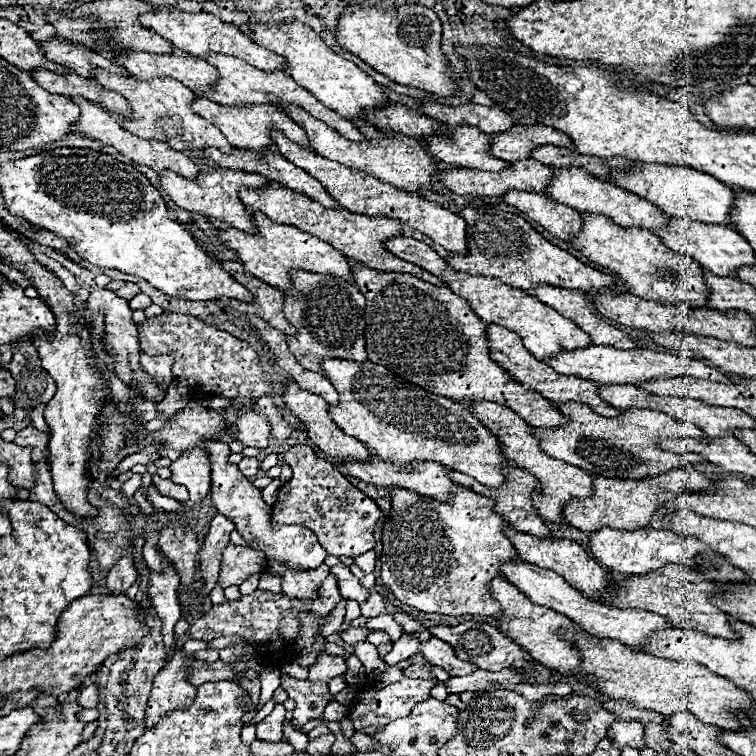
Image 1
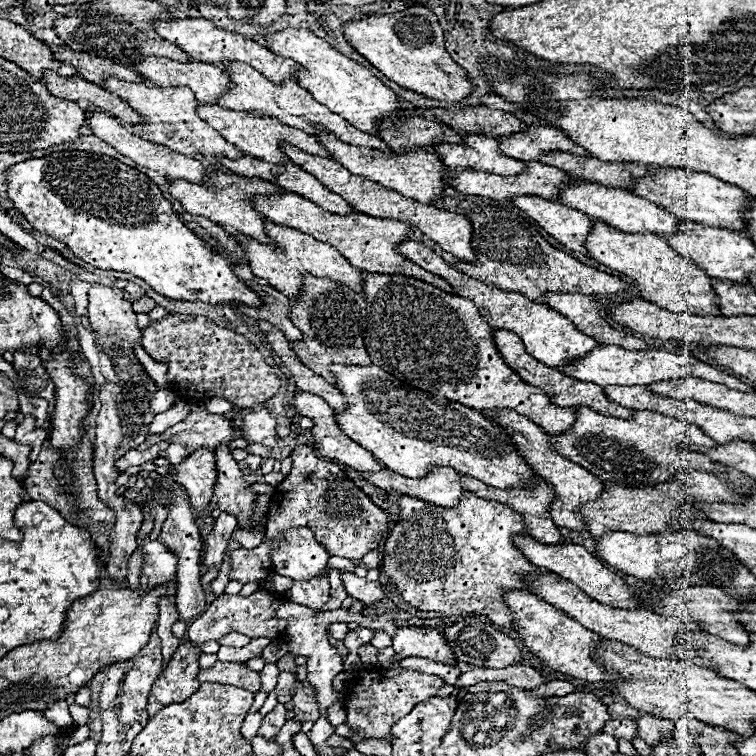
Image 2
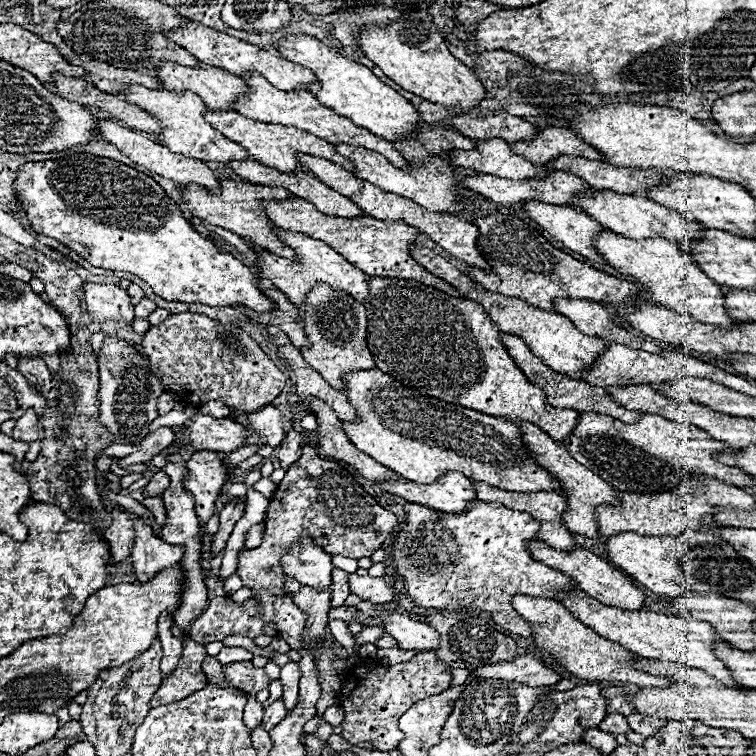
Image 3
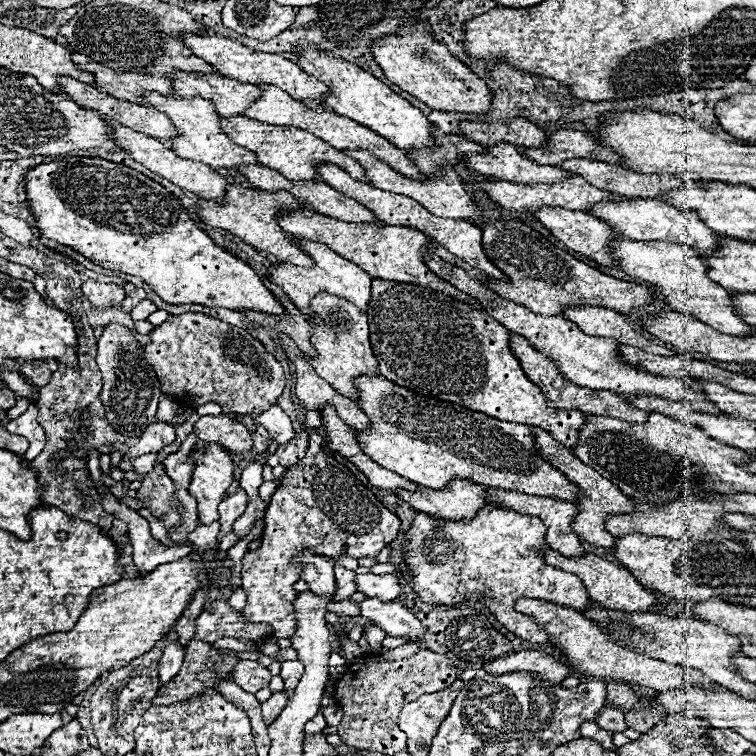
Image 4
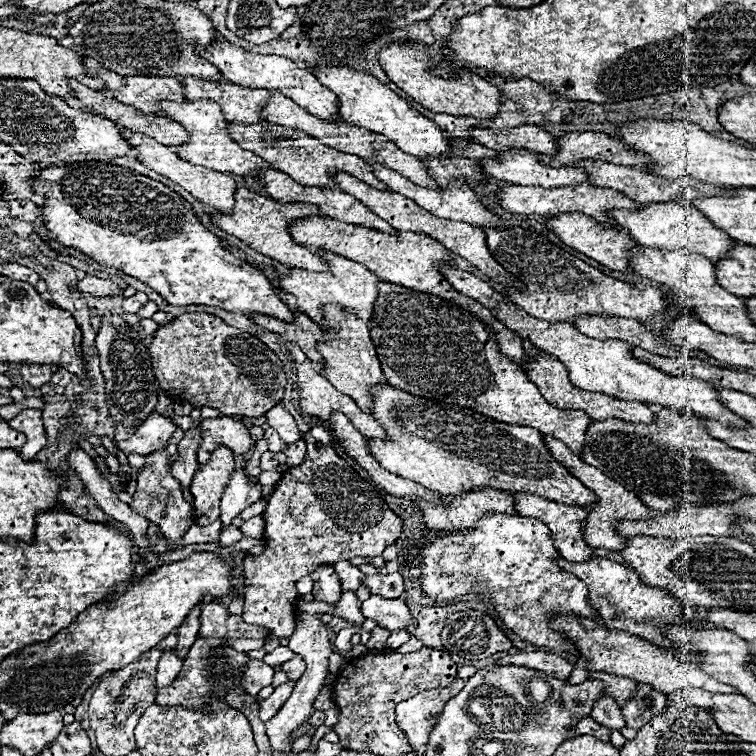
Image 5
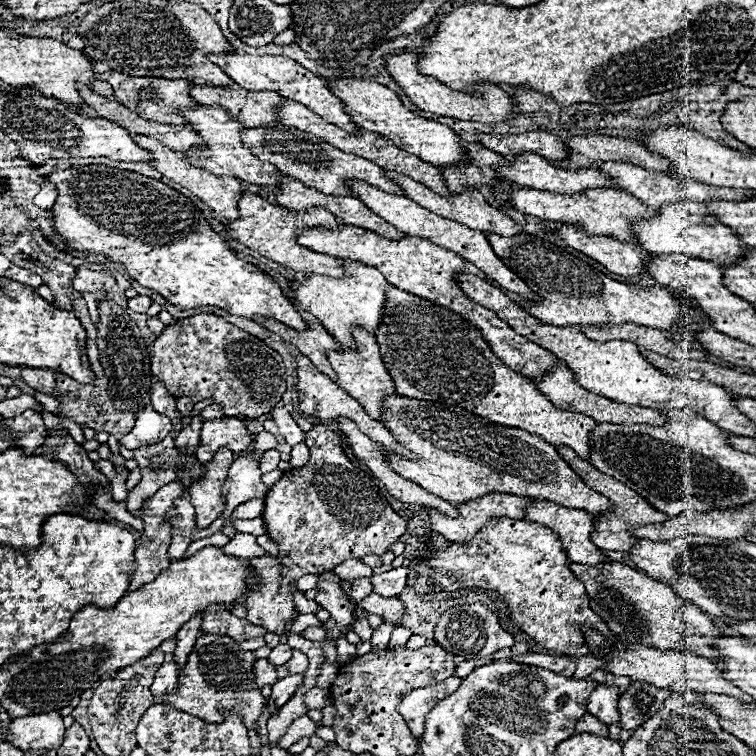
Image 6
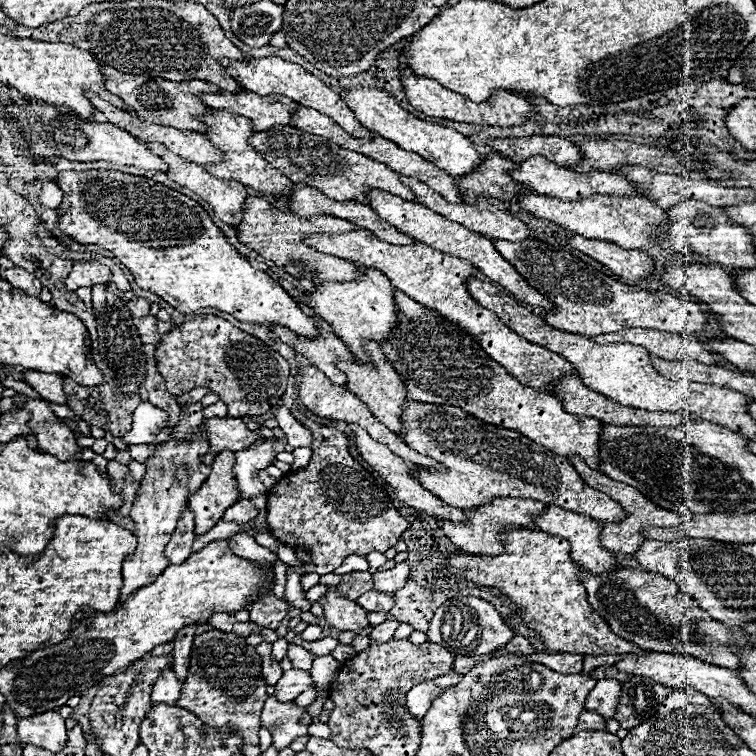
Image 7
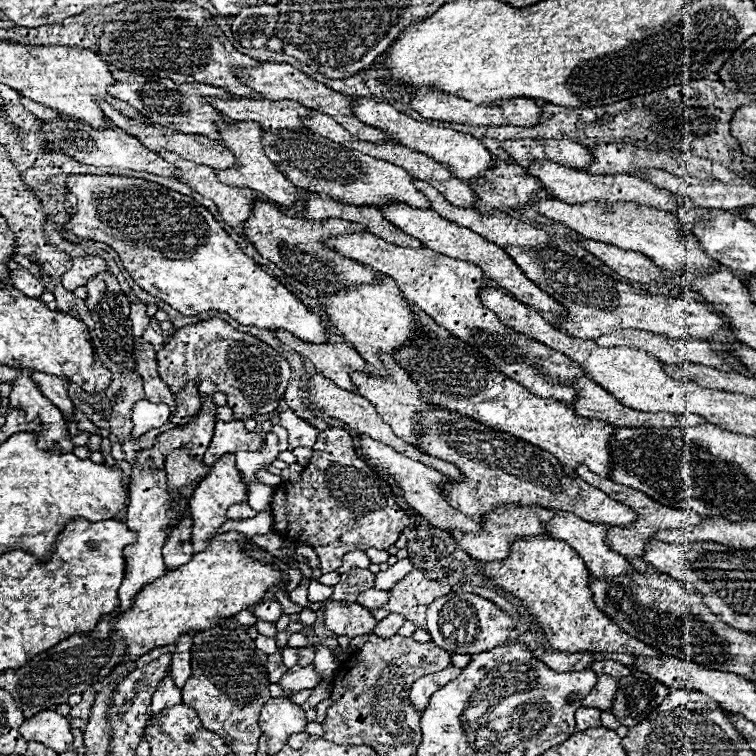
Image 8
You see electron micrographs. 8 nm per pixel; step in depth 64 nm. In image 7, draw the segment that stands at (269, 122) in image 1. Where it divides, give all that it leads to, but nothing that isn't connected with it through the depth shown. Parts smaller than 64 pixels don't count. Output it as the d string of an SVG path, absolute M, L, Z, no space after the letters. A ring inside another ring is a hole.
M274 126L272 130L252 132L250 146L256 146L258 154L266 158L276 170L286 174L292 182L300 182L312 188L318 188L332 200L358 200L362 202L364 192L368 188L380 188L404 200L416 202L416 196L408 186L398 180L398 174L390 170L386 164L374 162L372 158L364 158L362 154L344 150L332 142L324 142L324 138L316 138L316 134L304 134L294 126Z

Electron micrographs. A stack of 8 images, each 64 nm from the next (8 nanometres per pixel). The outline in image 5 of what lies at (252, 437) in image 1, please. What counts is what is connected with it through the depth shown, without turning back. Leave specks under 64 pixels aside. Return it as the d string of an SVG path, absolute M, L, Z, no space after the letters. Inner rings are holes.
M276 404L272 410L268 410L268 412L264 414L264 418L266 418L266 424L280 434L280 440L282 440L282 442L294 444L296 440L302 438L302 434L298 432L298 428L296 428L296 424L294 424L294 418L284 410L284 406Z

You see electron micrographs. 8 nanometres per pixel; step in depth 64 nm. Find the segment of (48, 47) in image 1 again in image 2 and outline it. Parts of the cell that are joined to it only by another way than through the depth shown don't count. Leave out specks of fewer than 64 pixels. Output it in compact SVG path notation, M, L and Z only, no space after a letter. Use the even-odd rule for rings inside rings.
M58 46L52 52L54 52L54 58L58 62L74 66L76 72L82 78L86 78L88 82L100 84L100 86L104 84L106 76L118 76L120 80L128 80L128 82L148 82L148 80L144 80L142 76L138 76L134 70L130 70L126 66L108 62L104 58L96 58L96 56L90 56L90 54L80 54L80 52L72 50L70 46Z

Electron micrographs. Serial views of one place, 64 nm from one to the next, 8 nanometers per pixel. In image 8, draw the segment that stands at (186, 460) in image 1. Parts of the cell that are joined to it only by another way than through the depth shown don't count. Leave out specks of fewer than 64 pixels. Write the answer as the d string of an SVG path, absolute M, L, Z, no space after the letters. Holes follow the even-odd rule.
M222 454L216 464L212 464L212 470L208 476L198 484L192 498L188 500L190 514L192 514L192 546L194 550L204 550L204 546L210 542L210 534L214 534L224 522L226 522L226 508L238 502L246 502L246 486L242 482L240 472L236 470L236 456L234 454Z

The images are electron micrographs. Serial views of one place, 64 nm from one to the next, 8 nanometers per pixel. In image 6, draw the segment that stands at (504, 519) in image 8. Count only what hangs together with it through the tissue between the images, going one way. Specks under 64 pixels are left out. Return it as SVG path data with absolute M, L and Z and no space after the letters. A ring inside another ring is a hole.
M492 492L478 500L458 504L458 516L448 518L446 514L440 514L438 510L426 510L430 516L432 528L442 534L450 542L468 542L474 538L474 534L490 520L498 516L506 518L524 518L524 510L528 506L528 500L514 494L502 494Z

